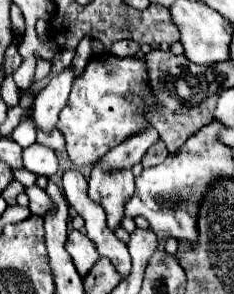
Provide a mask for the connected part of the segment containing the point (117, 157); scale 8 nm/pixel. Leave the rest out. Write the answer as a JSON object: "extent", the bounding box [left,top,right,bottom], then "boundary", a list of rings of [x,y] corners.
{"extent":[101,125,159,167],"boundary":[[[149,125],[149,127],[133,133],[131,137],[127,137],[117,147],[113,147],[101,159],[101,163],[107,163],[107,167],[133,167],[135,163],[141,161],[145,151],[157,141],[159,141],[159,133],[157,133],[155,127]]]}

